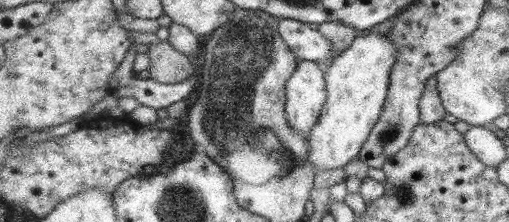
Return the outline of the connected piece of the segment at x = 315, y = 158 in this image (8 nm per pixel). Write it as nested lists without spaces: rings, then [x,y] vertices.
[[[372,33],[360,36],[354,45],[326,66],[329,98],[320,123],[310,134],[310,162],[317,172],[342,169],[360,155],[380,124],[389,98],[391,75],[397,62],[398,47],[386,35]]]

